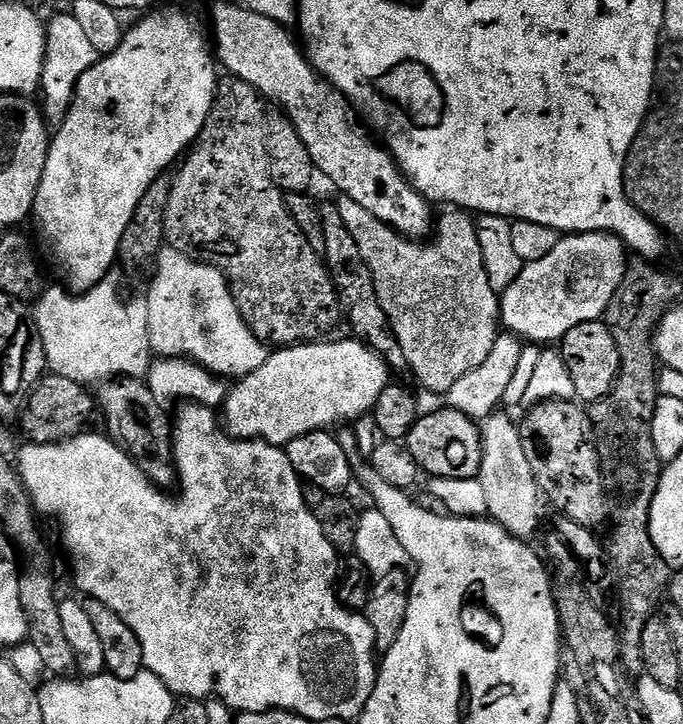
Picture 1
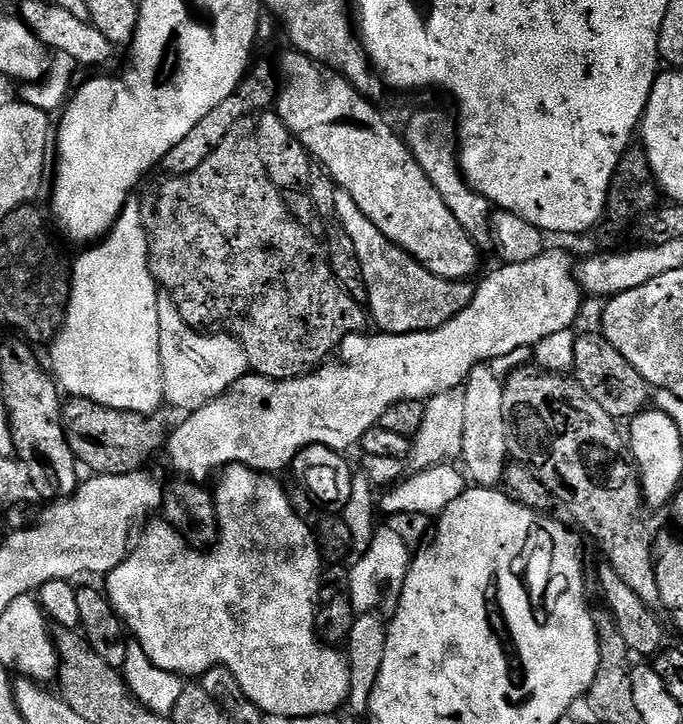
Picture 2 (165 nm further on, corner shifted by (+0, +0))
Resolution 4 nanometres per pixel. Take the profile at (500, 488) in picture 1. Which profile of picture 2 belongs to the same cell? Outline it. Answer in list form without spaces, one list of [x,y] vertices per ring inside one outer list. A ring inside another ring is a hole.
[[[490,366],[473,370],[462,385],[464,417],[462,418],[462,468],[473,485],[496,488],[508,469],[506,418],[502,418],[504,380]]]

